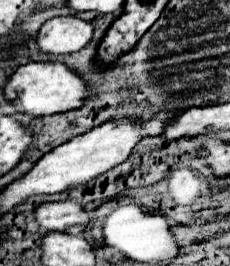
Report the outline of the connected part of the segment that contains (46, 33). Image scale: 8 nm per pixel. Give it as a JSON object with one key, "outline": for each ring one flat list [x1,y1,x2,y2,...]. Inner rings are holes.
{"outline":[[55,17,49,19,37,37,41,51,51,55,65,55,83,49,93,39,93,25,79,17]]}

